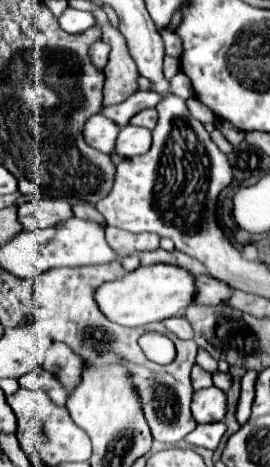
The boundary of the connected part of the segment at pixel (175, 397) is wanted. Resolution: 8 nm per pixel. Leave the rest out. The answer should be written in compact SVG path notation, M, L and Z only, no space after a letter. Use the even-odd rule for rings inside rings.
M111 261L105 265L73 267L73 269L51 269L39 275L37 285L35 285L35 301L39 307L37 319L43 319L43 327L49 339L65 343L75 355L81 357L83 363L123 365L131 373L131 383L135 383L135 391L141 401L143 415L149 423L149 429L155 441L177 443L187 433L191 433L197 423L223 421L227 413L227 401L225 401L223 391L219 391L217 387L207 387L193 393L191 379L189 379L191 367L195 365L195 357L197 357L197 345L193 341L183 341L175 337L171 331L165 329L163 323L151 323L145 327L115 325L95 307L95 299L93 299L95 287L99 287L99 283L119 279L121 275L125 275L125 271L119 265L119 261ZM147 331L159 331L175 343L177 357L171 365L157 365L143 355L137 341ZM191 395L193 395L193 401L191 401ZM189 403L191 403L193 415L189 411Z

